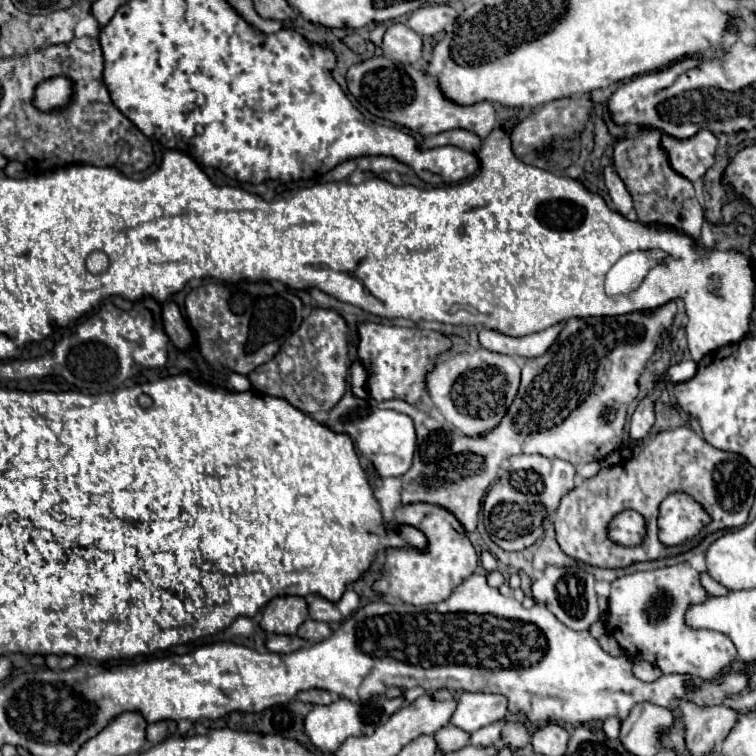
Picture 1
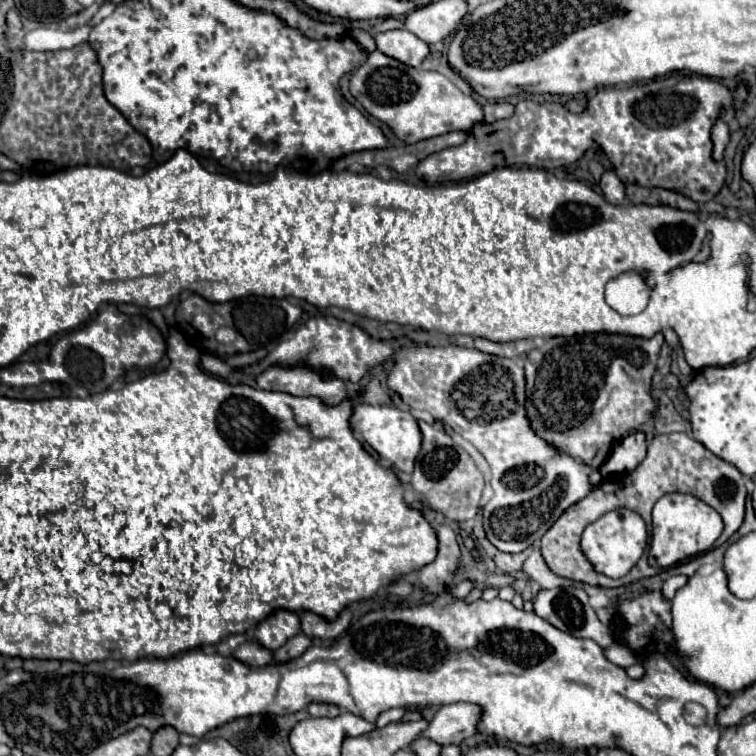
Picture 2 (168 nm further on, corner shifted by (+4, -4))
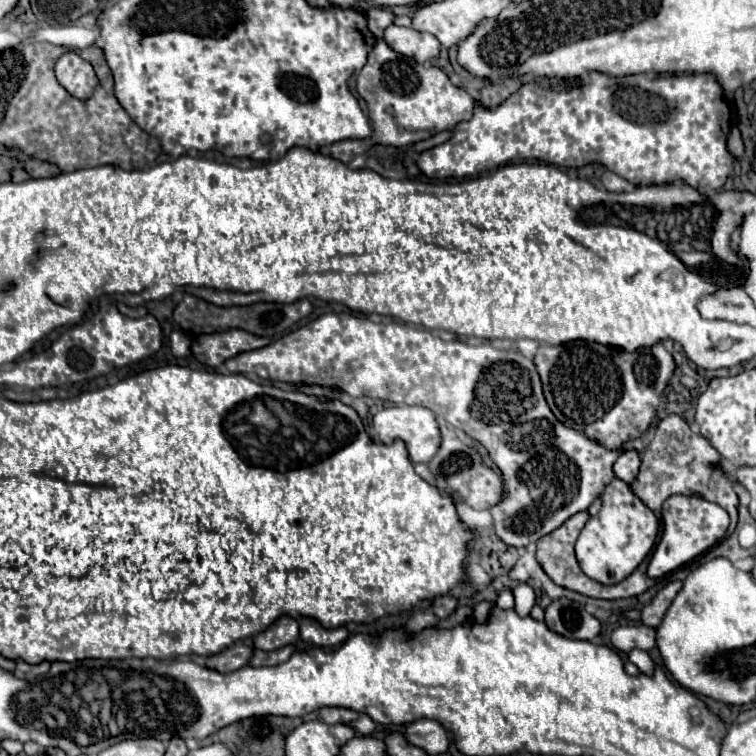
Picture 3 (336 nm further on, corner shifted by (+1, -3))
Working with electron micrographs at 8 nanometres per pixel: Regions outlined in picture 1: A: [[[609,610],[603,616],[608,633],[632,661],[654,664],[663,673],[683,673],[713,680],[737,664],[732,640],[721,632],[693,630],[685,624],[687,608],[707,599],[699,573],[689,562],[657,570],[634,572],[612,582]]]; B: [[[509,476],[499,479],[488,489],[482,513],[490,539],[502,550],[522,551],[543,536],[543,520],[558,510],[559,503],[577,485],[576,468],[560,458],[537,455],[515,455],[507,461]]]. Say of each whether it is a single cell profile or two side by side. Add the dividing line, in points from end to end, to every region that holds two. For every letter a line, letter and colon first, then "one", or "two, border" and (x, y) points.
A: one
B: one

